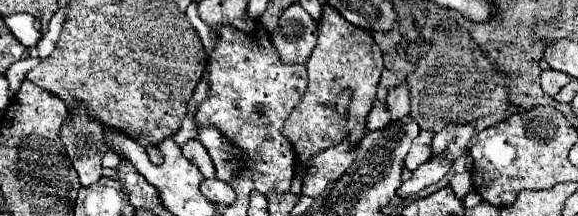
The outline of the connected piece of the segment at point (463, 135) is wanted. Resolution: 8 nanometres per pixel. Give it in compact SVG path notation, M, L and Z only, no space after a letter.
M475 123L467 125L449 125L433 137L431 157L445 155L445 161L453 163L459 155L465 153L469 139L475 135Z

